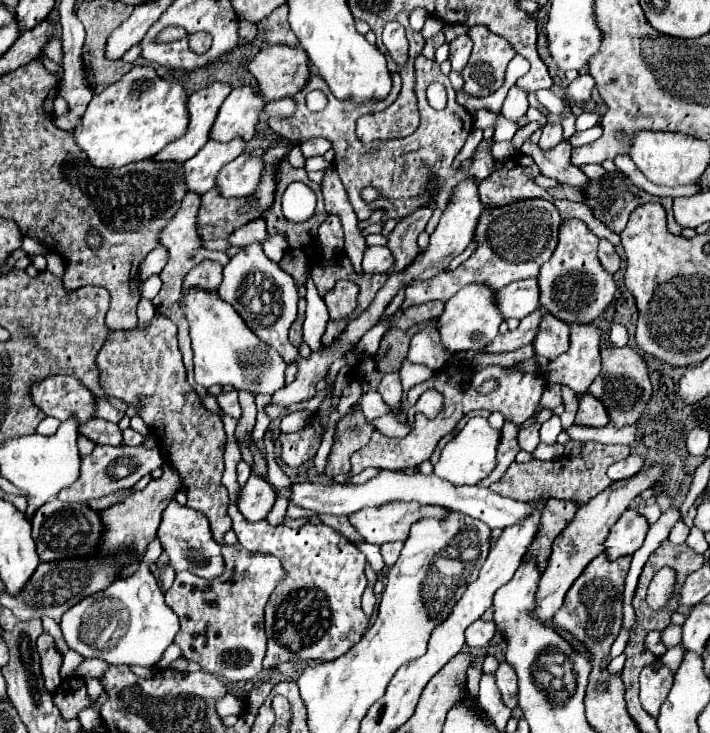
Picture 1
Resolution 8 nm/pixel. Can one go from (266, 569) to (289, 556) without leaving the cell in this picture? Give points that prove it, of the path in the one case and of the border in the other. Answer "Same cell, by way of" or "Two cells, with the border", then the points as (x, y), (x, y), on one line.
Two cells, with the border (238, 545), (240, 548), (246, 549), (251, 553), (271, 554), (279, 558), (283, 566), (285, 578), (270, 594), (265, 609)

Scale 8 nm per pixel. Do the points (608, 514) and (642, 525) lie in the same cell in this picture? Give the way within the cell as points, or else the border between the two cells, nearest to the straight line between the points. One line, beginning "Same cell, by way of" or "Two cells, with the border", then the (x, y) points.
Two cells, with the border (603, 553), (605, 535), (608, 535), (608, 532), (620, 519), (620, 516), (629, 507), (634, 506)

